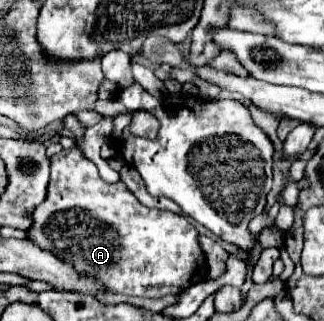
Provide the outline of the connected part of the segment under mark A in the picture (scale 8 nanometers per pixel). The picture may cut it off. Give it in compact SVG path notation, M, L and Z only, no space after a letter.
M78 148L62 150L52 158L52 172L48 194L42 204L32 212L32 226L26 230L28 240L36 246L54 252L56 258L72 264L76 272L94 278L106 292L142 296L142 298L164 298L168 294L180 294L188 286L206 280L206 258L198 244L198 232L186 216L152 210L142 206L134 194L122 184L108 184L100 178L98 168L84 158Z

